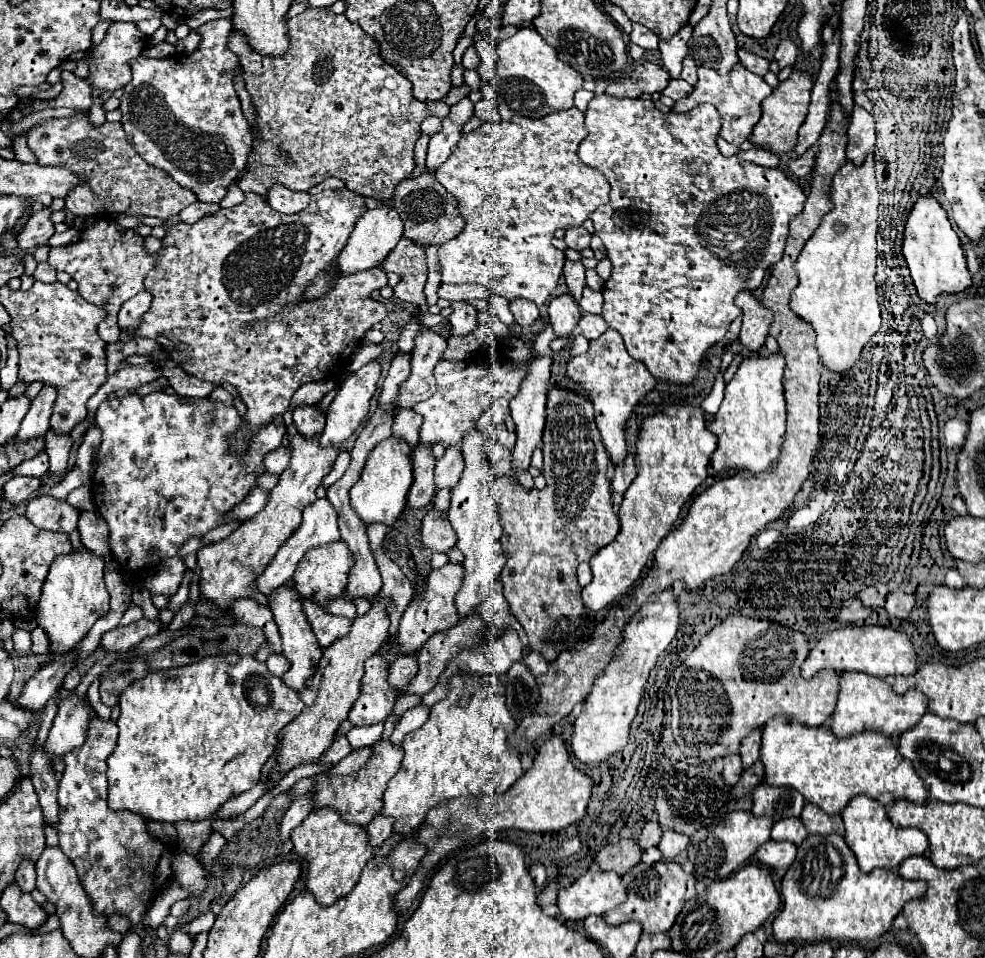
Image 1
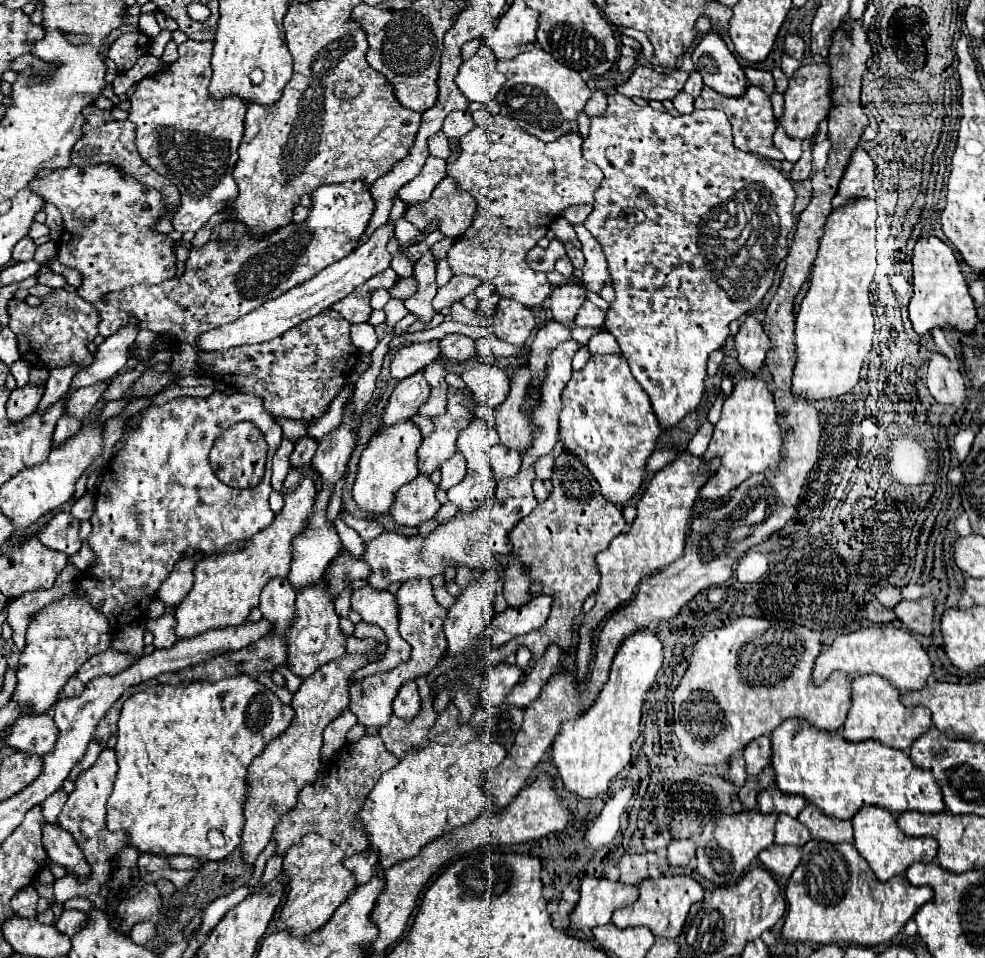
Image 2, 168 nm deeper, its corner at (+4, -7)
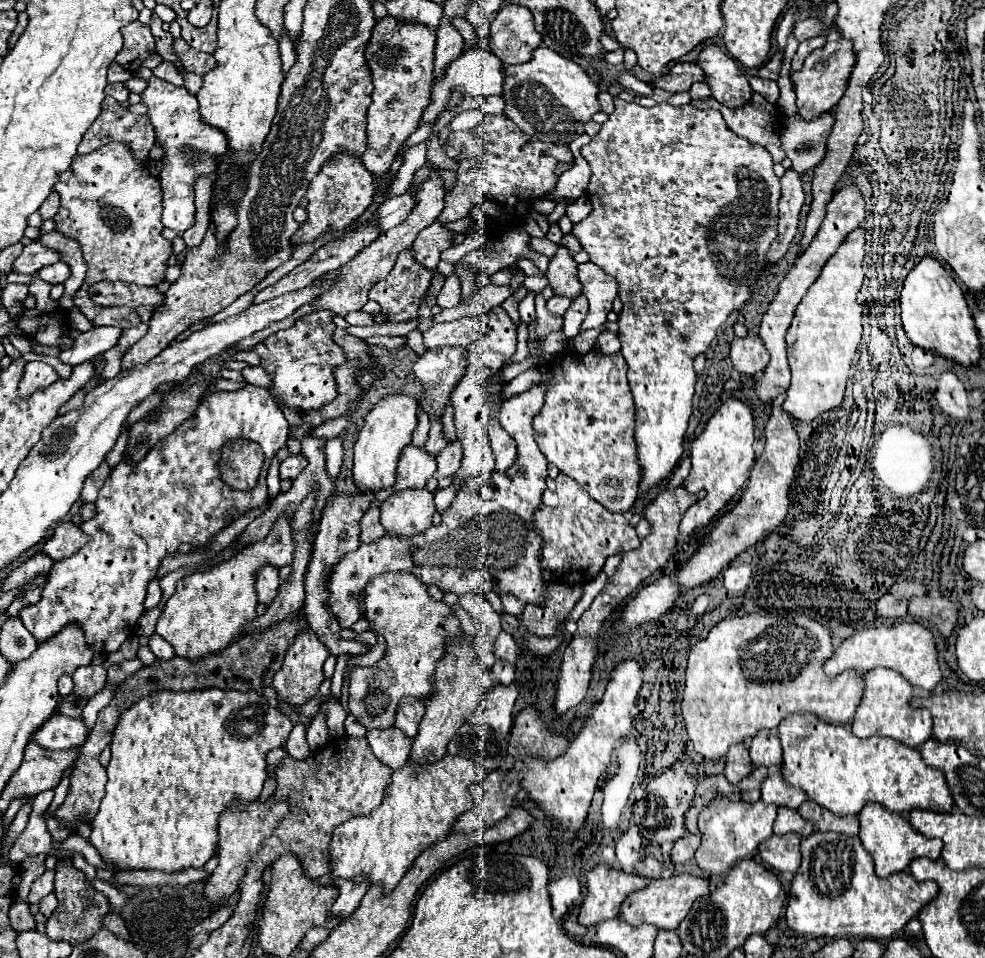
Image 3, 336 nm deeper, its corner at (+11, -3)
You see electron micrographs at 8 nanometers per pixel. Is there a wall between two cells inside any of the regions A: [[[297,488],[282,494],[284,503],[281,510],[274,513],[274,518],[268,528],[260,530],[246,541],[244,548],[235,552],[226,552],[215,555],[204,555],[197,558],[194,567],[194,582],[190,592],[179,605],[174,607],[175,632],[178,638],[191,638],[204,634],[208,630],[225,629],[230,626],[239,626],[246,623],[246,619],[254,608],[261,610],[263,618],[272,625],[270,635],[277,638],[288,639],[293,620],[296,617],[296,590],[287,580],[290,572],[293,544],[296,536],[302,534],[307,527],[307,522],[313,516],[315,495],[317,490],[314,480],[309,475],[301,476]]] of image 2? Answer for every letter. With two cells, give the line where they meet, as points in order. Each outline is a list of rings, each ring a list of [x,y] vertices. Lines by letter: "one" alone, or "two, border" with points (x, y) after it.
A: two, border (286, 577), (273, 577), (264, 586), (259, 595), (258, 606)

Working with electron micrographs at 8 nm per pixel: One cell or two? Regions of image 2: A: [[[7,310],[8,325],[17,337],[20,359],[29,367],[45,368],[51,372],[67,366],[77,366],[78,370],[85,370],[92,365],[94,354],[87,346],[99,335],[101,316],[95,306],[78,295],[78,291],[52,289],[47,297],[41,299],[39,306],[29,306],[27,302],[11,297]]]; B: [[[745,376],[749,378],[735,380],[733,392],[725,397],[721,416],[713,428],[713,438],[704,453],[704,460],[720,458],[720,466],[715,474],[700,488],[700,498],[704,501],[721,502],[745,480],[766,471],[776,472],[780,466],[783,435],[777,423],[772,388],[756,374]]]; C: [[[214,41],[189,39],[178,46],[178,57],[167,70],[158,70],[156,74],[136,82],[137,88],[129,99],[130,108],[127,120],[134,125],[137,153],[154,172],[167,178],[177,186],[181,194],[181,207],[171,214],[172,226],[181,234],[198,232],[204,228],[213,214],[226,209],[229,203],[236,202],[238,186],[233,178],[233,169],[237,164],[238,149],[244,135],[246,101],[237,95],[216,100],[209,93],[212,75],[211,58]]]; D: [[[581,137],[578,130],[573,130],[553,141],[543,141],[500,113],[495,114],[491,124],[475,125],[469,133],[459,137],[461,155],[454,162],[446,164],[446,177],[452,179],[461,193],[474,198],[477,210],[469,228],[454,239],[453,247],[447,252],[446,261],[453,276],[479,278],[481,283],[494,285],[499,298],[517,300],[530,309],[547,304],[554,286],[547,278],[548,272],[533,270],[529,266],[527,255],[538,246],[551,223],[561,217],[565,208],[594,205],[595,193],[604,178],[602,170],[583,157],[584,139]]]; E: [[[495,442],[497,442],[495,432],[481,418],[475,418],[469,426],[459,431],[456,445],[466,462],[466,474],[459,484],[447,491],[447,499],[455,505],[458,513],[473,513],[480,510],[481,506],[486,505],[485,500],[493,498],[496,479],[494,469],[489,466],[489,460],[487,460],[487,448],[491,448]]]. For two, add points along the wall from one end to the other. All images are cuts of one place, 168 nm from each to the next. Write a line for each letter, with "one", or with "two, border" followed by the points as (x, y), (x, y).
A: one
B: one
C: one
D: one
E: one

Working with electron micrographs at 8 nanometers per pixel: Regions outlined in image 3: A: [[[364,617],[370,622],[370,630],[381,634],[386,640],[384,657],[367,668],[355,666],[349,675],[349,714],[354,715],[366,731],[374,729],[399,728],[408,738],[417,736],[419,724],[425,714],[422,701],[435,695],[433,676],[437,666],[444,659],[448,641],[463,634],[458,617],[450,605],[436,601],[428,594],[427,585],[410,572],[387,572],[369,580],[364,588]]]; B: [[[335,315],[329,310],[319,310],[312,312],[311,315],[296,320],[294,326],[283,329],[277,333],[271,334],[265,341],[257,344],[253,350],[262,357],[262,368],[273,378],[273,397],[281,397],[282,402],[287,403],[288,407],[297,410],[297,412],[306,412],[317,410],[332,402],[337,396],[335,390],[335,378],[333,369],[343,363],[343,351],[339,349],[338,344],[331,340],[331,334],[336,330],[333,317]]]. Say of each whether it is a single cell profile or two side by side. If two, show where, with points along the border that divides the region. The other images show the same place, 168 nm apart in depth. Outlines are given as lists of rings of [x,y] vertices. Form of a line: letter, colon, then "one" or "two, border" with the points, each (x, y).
A: two, border (421, 702), (413, 696), (405, 697), (398, 704), (394, 719), (395, 726)
B: one

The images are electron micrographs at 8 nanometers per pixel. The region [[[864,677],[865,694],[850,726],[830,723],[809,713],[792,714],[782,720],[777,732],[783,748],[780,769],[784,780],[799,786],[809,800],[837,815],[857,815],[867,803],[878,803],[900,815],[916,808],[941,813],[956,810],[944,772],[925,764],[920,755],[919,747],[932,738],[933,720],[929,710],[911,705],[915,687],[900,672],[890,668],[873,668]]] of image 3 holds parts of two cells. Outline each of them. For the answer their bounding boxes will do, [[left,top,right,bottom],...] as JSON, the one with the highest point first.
[[850,667,932,749],[777,714,956,815]]

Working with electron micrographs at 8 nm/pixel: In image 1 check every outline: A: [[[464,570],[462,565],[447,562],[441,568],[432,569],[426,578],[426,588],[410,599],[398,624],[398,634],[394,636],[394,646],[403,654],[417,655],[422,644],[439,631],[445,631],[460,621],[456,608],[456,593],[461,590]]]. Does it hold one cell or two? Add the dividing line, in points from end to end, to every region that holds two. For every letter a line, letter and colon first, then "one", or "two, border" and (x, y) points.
A: one

